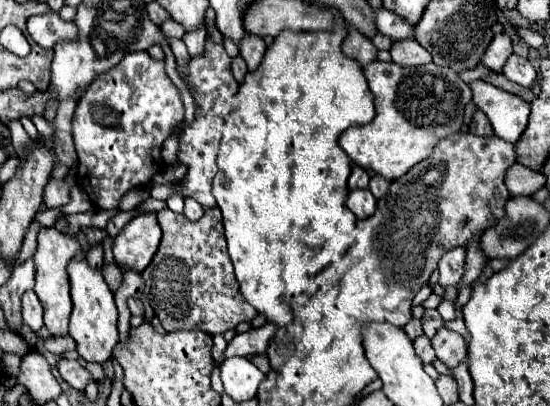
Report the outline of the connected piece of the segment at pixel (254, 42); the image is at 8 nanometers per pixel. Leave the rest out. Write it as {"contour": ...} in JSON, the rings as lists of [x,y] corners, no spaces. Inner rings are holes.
{"contour":[[[245,36],[241,40],[239,48],[241,48],[241,56],[245,58],[249,70],[255,70],[261,64],[267,46],[265,46],[265,42],[259,36]]]}

